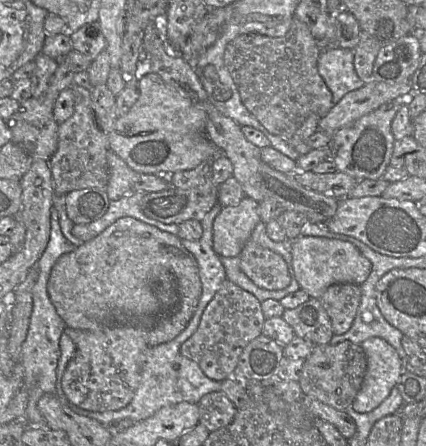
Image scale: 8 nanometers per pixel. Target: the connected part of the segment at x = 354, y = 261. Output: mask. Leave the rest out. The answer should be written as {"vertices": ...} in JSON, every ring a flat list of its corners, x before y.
{"vertices":[[300,236,292,242,293,271,300,287,311,298,319,299,334,284,364,283,372,270,371,262,350,242,325,237]]}

